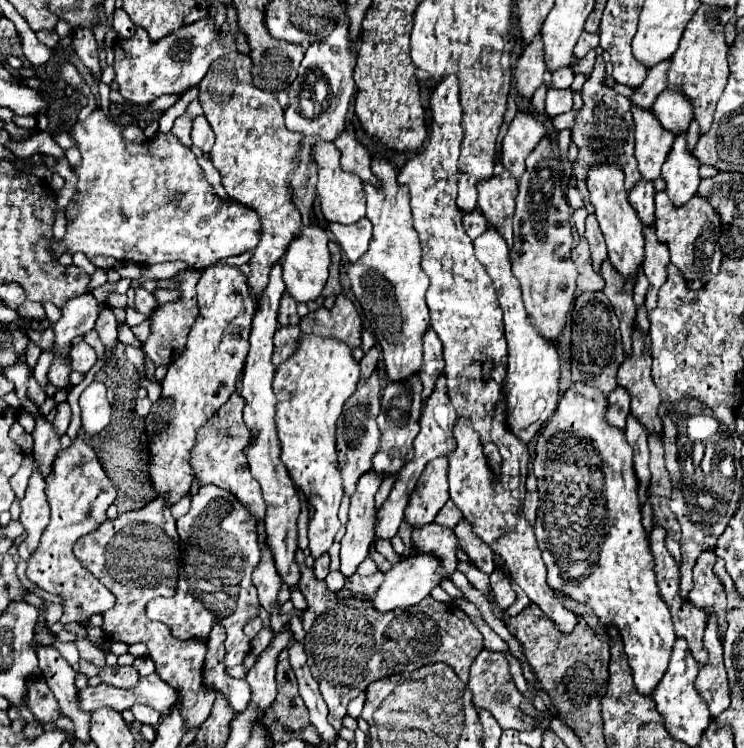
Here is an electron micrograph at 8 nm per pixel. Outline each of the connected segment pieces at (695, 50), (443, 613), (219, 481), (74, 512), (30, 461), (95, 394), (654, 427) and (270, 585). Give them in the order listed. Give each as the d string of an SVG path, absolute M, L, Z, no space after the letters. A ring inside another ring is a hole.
M704 6L694 12L690 24L686 26L686 32L682 36L682 44L678 46L678 52L672 56L670 68L668 68L668 90L678 90L682 92L694 112L694 120L700 126L700 136L706 134L712 126L712 114L716 108L716 102L720 100L726 80L728 80L728 62L726 62L726 52L728 46L724 42L724 26L710 30L704 18Z
M298 550L296 560L302 570L300 592L308 602L308 610L302 614L302 626L306 632L304 650L312 676L320 684L322 698L328 706L328 722L336 732L342 730L342 718L346 714L348 702L376 680L388 678L392 674L414 672L434 662L452 666L462 682L468 680L470 664L484 646L482 634L456 604L442 604L428 596L420 602L418 614L398 610L382 616L370 608L370 600L360 600L362 594L368 594L368 598L374 596L378 584L382 584L382 572L372 576L350 576L350 580L346 580L346 588L356 592L356 598L338 600L324 582L314 578L312 568L304 566L304 552Z
M234 392L226 404L218 408L218 412L196 432L196 444L190 450L190 466L194 472L194 478L200 482L200 486L214 484L218 488L224 488L234 494L238 504L246 508L256 520L262 520L264 516L264 504L262 504L262 494L258 488L258 482L252 478L244 448L252 442L254 432L246 428L242 420L242 408L244 400L240 392ZM262 508L262 510L260 510Z
M78 438L70 448L60 450L56 456L52 474L46 480L46 494L52 512L50 524L46 526L36 552L28 560L26 576L36 588L62 598L62 624L88 620L92 614L102 614L114 608L114 594L96 576L82 568L78 558L72 554L72 546L80 536L94 532L102 520L106 520L106 510L116 500L116 488L100 466L96 452Z
M26 456L22 460L22 466L20 470L10 478L10 484L12 484L12 490L16 492L16 498L22 500L24 492L26 492L26 486L28 486L28 480L32 476L32 468L34 468L34 458L32 456Z
M92 382L80 394L80 410L82 410L82 430L86 436L96 436L108 426L112 406L106 398L106 386L102 382Z
M642 350L640 358L632 356L630 360L624 360L624 364L618 370L618 386L624 388L630 398L630 414L650 432L662 436L662 420L658 416L660 406L660 392L650 376L652 356Z
M268 548L262 550L260 562L252 572L252 584L258 590L260 604L270 614L278 614L280 606L276 604L276 596L280 590L280 580L278 580L278 572L274 572L274 560L272 560L272 552Z

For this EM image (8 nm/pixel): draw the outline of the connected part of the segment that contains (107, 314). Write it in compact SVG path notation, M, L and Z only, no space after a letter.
M106 306L96 320L96 332L100 336L102 342L106 342L106 346L114 346L114 342L118 340L118 330L116 330L116 318L112 314L112 310Z

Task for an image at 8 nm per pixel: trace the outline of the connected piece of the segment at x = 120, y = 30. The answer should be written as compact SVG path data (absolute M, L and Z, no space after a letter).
M124 10L114 12L114 24L116 24L114 32L116 32L118 38L132 38L134 32L136 32L134 24L130 22L130 18L128 18L128 14Z

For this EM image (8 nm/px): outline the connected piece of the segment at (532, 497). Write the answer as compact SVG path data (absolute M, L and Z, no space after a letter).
M528 492L524 498L524 516L530 524L534 524L534 520L536 520L536 508L538 508L538 494Z

